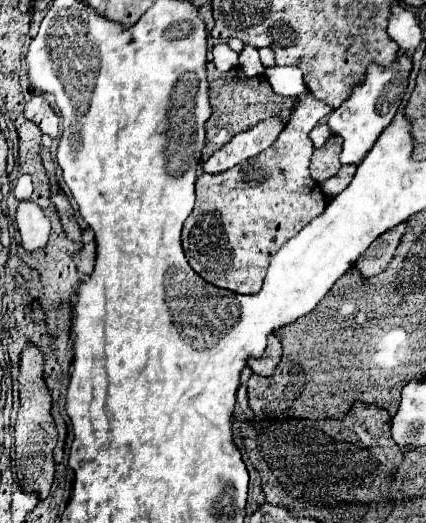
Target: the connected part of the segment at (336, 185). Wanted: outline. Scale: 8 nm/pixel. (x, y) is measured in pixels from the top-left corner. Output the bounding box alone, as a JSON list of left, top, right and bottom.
[322,164,356,196]

